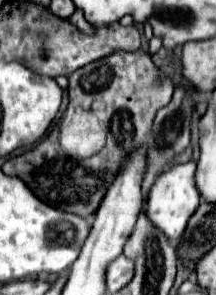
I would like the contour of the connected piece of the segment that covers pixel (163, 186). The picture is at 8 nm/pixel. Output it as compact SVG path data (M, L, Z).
M196 161L172 165L172 169L164 171L156 179L152 189L150 189L150 195L148 195L148 217L170 239L178 239L184 233L184 229L188 225L188 219L194 215L194 211L196 211L196 207L200 203L200 195L196 193L194 181L192 181L194 171L196 171Z

